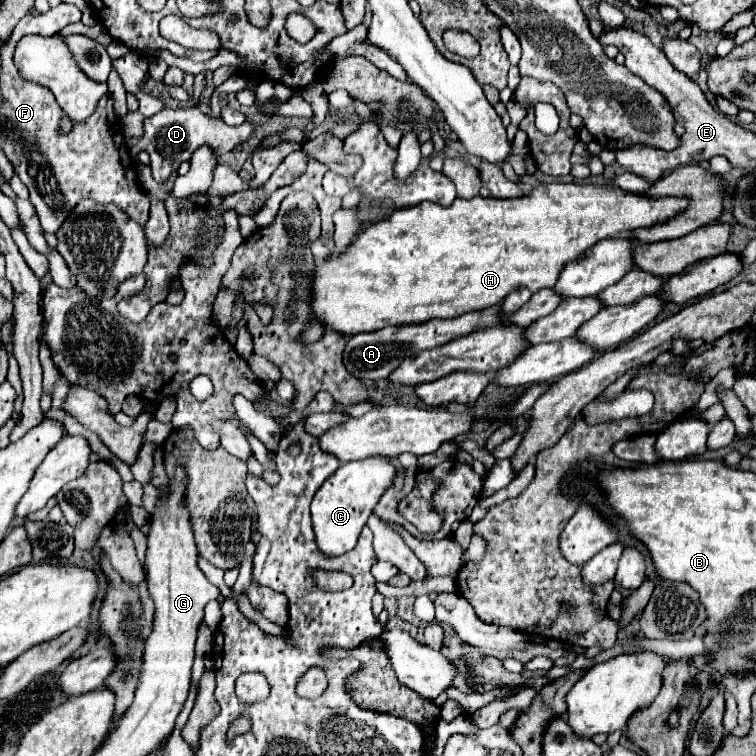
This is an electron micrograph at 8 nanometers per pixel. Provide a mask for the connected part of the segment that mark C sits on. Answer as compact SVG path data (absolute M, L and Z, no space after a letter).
M372 457L364 461L344 463L334 475L322 483L312 499L312 529L316 545L324 557L338 557L354 549L362 527L372 515L380 495L394 479L394 465L386 457Z

